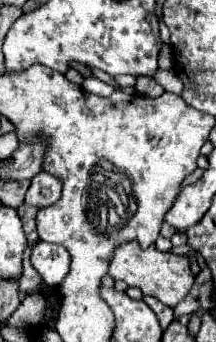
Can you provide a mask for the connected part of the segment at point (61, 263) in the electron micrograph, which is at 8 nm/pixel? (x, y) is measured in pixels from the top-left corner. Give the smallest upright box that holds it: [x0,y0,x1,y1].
[30,242,70,286]

